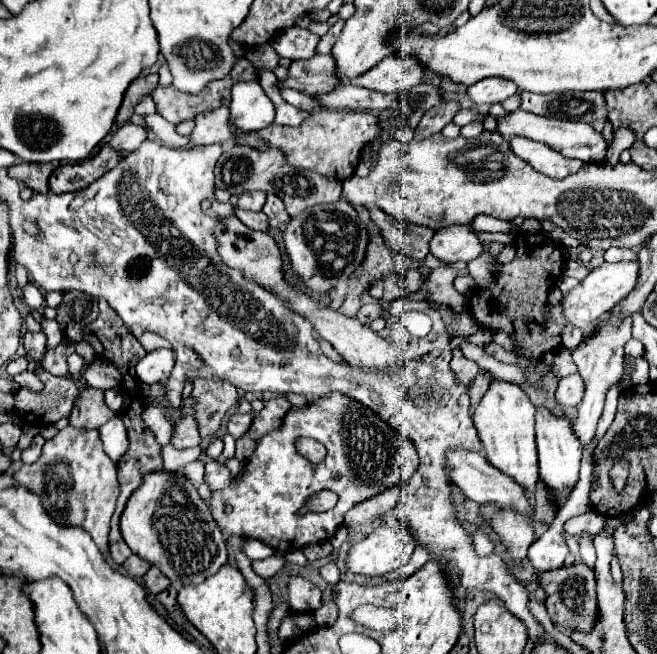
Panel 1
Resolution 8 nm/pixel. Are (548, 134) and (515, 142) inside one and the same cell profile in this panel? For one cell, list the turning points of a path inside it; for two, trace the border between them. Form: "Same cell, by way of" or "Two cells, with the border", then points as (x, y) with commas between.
Two cells, with the border (508, 140), (510, 137), (517, 136), (532, 139), (532, 141), (544, 143), (545, 146), (566, 157), (580, 159), (585, 164)

